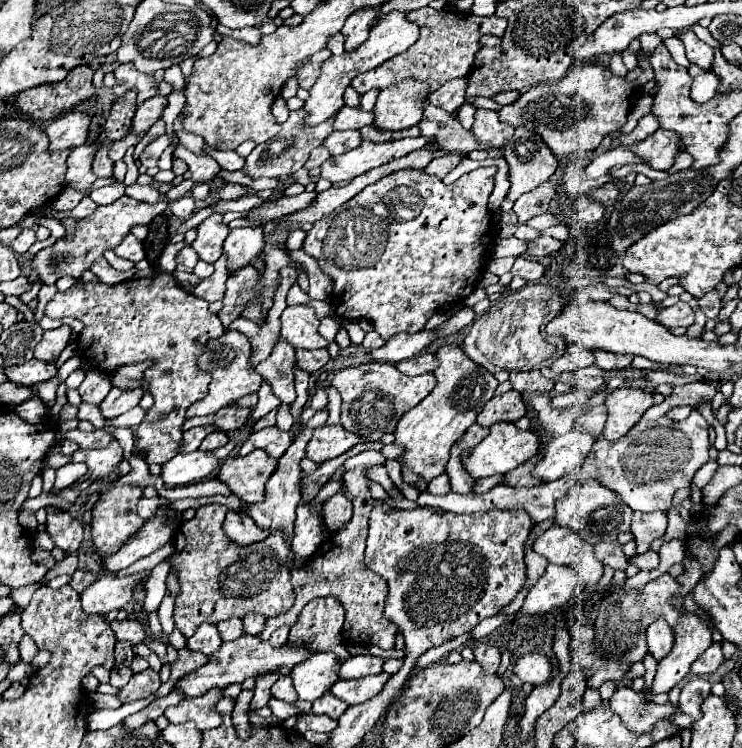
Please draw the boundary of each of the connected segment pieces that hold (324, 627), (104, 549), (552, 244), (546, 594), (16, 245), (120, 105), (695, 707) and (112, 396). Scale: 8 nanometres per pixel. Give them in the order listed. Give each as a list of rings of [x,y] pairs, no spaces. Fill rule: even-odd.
[[[324,596],[314,598],[298,616],[298,622],[290,628],[288,642],[304,644],[310,652],[333,652],[344,663],[350,654],[346,648],[340,628],[344,622],[344,608],[338,600]]]
[[[122,486],[122,488],[114,488],[108,490],[100,496],[100,500],[94,504],[92,508],[92,544],[94,544],[94,554],[98,558],[104,556],[112,556],[118,552],[118,548],[134,534],[138,532],[138,528],[144,524],[142,518],[138,518],[136,514],[136,502],[142,496],[142,488],[136,486]]]
[[[542,234],[540,238],[528,242],[528,252],[522,254],[522,256],[536,256],[536,258],[550,256],[550,254],[554,254],[556,250],[560,250],[562,244],[564,244],[562,240],[554,240],[554,238],[550,238],[550,236]]]
[[[548,564],[540,580],[528,590],[520,612],[546,614],[554,608],[560,608],[572,598],[574,590],[578,590],[580,586],[582,582],[578,580],[578,574],[574,572],[574,568],[562,568],[556,564]]]
[[[24,228],[18,238],[12,242],[12,250],[18,254],[24,254],[32,244],[36,242],[36,232],[32,228]]]
[[[128,90],[122,98],[118,98],[112,104],[110,116],[104,124],[104,132],[112,142],[122,140],[130,132],[130,122],[132,122],[132,116],[134,116],[134,108],[136,108],[136,90]]]
[[[694,678],[682,686],[680,692],[680,710],[688,714],[692,720],[698,720],[702,716],[700,704],[710,696],[710,682],[702,678]]]
[[[112,388],[110,394],[102,400],[100,412],[104,418],[116,418],[116,416],[128,412],[130,408],[138,406],[140,398],[142,398],[142,388],[136,388],[136,390]]]

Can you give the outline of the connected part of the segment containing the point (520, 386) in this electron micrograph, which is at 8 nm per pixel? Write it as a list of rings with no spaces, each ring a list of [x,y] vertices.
[[[538,370],[532,372],[512,372],[510,374],[512,388],[520,394],[544,394],[554,388],[554,382],[544,378]]]

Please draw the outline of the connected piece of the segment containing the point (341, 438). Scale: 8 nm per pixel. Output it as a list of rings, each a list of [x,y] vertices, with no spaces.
[[[342,424],[318,426],[314,428],[312,438],[306,446],[306,456],[316,464],[320,464],[324,460],[344,454],[348,448],[352,448],[358,442],[360,442],[360,436],[348,432]]]

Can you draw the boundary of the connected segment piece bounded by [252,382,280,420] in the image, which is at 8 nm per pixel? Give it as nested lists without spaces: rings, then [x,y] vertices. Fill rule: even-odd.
[[[262,382],[260,390],[258,390],[258,404],[256,404],[256,408],[252,410],[252,418],[254,418],[254,420],[262,418],[262,416],[268,414],[270,410],[274,410],[278,404],[280,404],[278,396],[274,396],[272,388],[270,388],[266,382]]]

